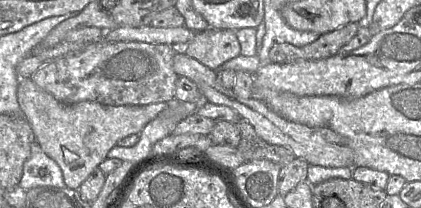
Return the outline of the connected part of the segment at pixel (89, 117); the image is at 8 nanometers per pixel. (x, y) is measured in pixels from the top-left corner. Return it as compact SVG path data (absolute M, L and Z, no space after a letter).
M31 77L19 79L17 99L23 116L33 130L35 141L59 165L66 187L74 190L78 190L95 168L107 158L108 152L117 145L119 140L133 134L140 134L143 128L167 106L167 102L121 106L103 105L93 101L65 104L38 87Z

